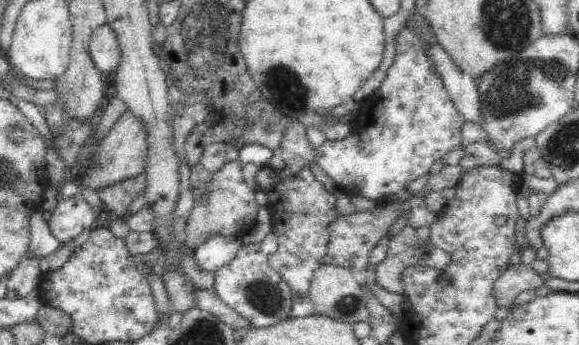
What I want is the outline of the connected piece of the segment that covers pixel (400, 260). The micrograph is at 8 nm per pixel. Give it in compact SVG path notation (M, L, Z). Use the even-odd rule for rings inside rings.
M406 225L399 235L390 240L386 258L375 266L375 283L390 293L403 295L402 271L411 265L424 264L430 259L427 255L428 242L420 240L416 229Z

